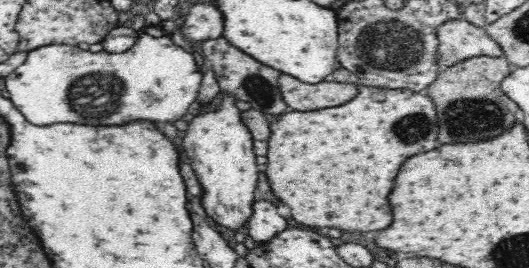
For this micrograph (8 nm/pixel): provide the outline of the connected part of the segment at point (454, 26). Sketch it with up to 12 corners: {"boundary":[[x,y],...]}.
{"boundary":[[439,24],[439,73],[476,56],[503,54],[484,28]]}

